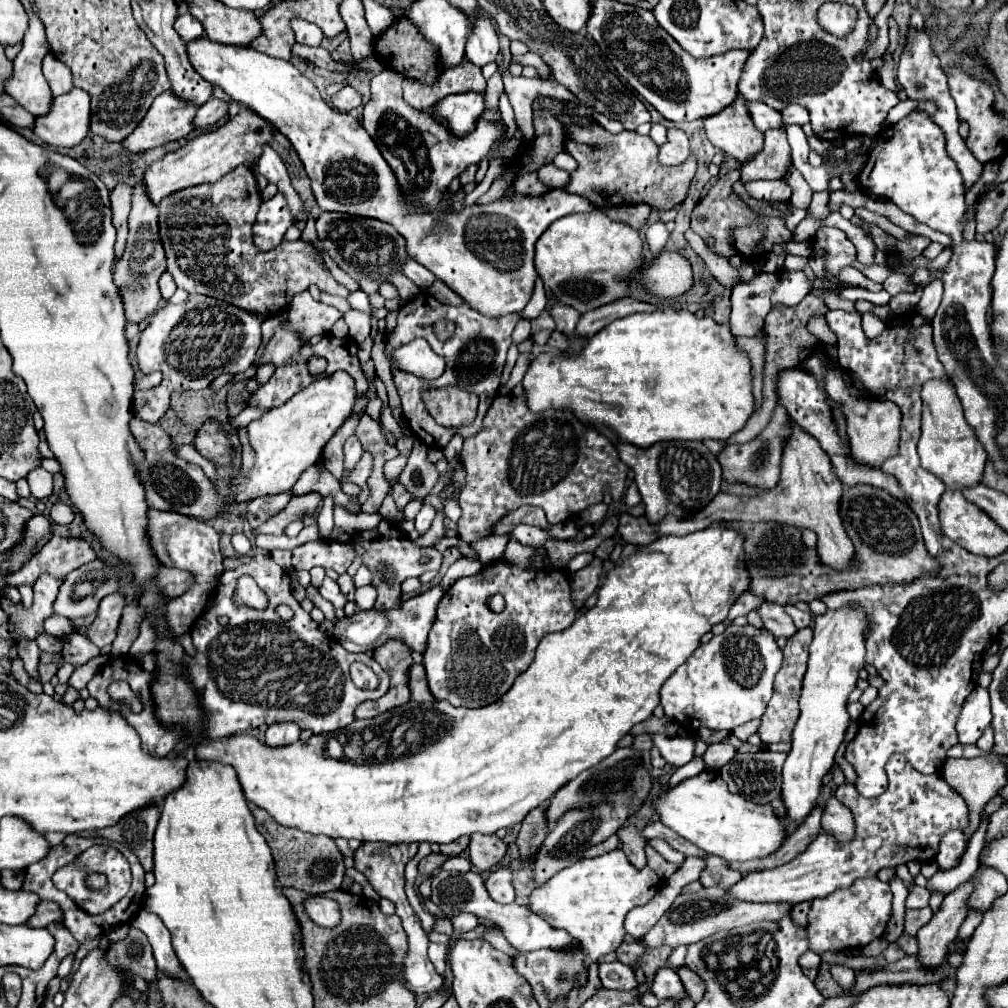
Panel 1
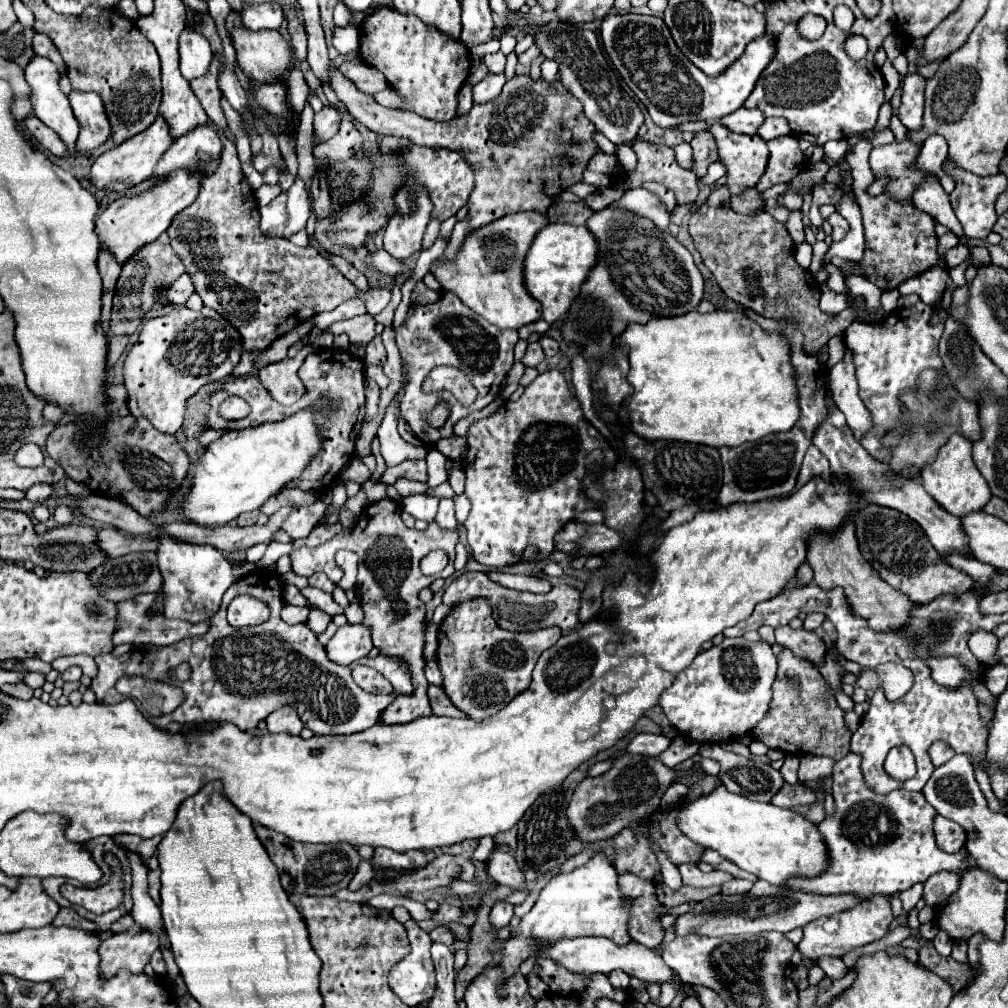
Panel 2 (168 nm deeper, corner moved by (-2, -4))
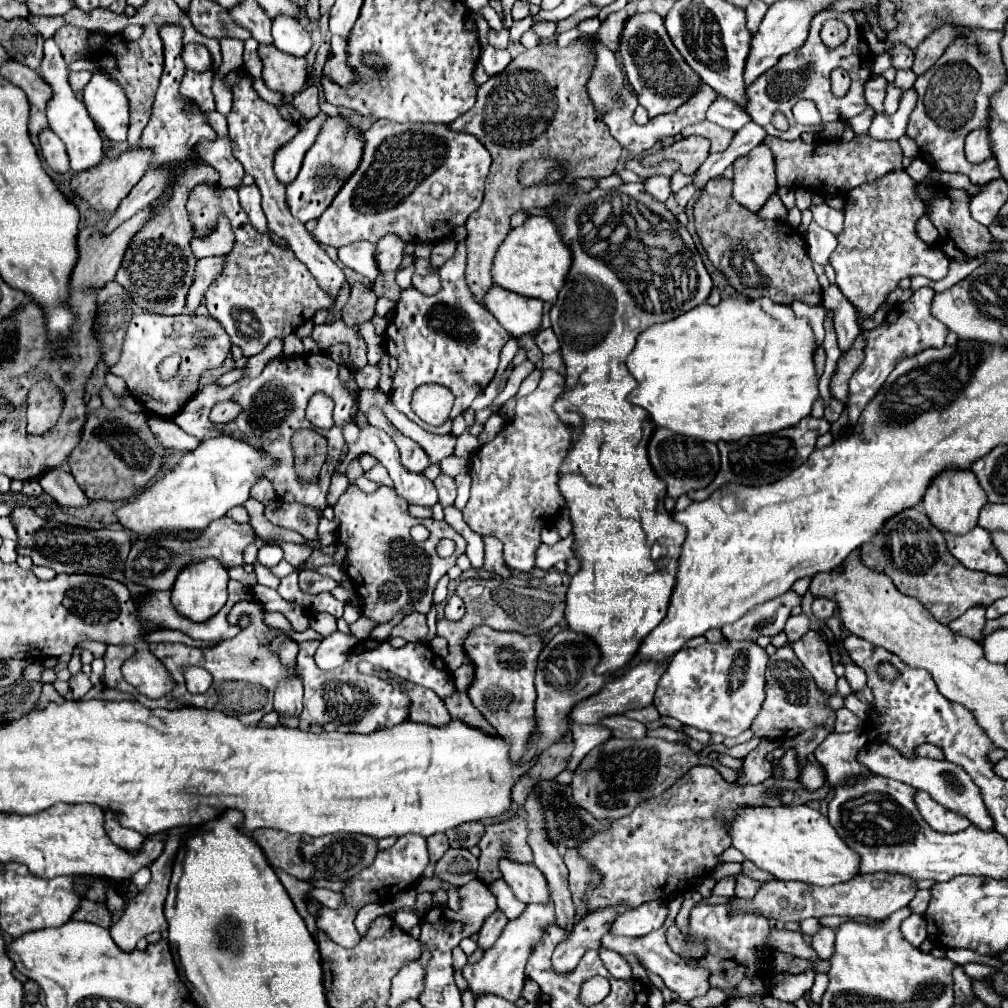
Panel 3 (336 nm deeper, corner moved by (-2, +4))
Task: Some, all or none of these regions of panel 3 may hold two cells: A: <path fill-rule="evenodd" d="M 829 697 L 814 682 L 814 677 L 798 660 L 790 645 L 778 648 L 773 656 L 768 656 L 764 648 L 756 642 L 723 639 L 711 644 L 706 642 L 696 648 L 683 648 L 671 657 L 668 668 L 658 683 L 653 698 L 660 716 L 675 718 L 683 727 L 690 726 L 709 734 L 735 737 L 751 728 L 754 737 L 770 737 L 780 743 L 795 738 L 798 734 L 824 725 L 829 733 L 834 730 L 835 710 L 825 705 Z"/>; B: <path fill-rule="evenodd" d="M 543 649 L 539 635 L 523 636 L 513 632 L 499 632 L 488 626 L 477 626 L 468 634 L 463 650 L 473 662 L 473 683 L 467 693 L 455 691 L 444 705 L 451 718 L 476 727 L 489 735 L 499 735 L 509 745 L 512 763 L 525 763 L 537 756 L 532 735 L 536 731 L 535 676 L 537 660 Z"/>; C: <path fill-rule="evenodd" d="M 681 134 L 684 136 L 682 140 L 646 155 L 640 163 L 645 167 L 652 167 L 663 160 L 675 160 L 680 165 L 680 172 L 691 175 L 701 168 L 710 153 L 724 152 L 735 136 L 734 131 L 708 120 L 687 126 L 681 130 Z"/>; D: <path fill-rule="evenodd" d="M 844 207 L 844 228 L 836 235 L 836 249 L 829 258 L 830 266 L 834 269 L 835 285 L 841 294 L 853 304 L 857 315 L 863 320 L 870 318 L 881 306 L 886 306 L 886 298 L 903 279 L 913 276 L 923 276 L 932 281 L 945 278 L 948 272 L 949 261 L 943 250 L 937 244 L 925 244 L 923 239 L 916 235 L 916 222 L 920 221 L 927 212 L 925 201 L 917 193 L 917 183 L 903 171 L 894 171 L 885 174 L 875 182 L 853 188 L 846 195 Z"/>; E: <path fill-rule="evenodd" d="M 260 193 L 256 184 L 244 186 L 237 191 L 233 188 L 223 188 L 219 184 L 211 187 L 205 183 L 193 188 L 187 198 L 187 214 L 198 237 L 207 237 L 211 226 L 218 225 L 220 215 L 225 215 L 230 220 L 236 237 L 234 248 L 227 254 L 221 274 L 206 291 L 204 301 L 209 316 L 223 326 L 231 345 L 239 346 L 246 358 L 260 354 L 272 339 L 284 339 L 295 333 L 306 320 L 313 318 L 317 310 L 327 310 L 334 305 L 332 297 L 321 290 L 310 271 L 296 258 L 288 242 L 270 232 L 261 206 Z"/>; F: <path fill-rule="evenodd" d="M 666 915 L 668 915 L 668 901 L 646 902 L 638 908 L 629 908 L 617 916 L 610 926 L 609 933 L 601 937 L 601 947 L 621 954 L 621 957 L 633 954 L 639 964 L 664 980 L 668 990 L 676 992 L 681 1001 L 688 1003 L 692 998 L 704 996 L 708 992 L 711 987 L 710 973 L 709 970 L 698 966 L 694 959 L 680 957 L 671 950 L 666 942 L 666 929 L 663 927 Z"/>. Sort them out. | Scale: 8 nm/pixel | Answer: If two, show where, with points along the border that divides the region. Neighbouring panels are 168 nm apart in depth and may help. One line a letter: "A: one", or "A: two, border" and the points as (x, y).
A: two, border (769, 657), (764, 672), (764, 699), (759, 711), (752, 720), (751, 727)
B: two, border (467, 692), (471, 703), (497, 734)
C: two, border (684, 137), (690, 134), (703, 135), (710, 143), (709, 150), (711, 152)
D: one
E: two, border (238, 191), (239, 205), (251, 225), (261, 233), (265, 233), (277, 244), (288, 247)
F: two, border (662, 927), (639, 936), (609, 933)

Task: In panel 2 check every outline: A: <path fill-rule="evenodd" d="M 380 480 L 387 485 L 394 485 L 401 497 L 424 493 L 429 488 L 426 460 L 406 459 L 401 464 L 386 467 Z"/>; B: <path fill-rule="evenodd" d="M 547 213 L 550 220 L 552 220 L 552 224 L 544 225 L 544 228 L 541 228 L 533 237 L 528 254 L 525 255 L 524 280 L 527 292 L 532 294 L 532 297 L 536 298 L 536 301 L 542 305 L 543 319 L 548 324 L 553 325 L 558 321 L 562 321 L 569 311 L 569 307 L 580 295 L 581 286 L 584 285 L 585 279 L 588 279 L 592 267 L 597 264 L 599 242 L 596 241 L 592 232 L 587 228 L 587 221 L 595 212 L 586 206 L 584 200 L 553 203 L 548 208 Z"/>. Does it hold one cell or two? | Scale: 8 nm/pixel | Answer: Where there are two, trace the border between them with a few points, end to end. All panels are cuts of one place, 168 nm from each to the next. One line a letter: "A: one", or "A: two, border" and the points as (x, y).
A: two, border (426, 483), (407, 477), (398, 477), (393, 482), (394, 484)
B: two, border (552, 223), (563, 221), (573, 225), (586, 225)

